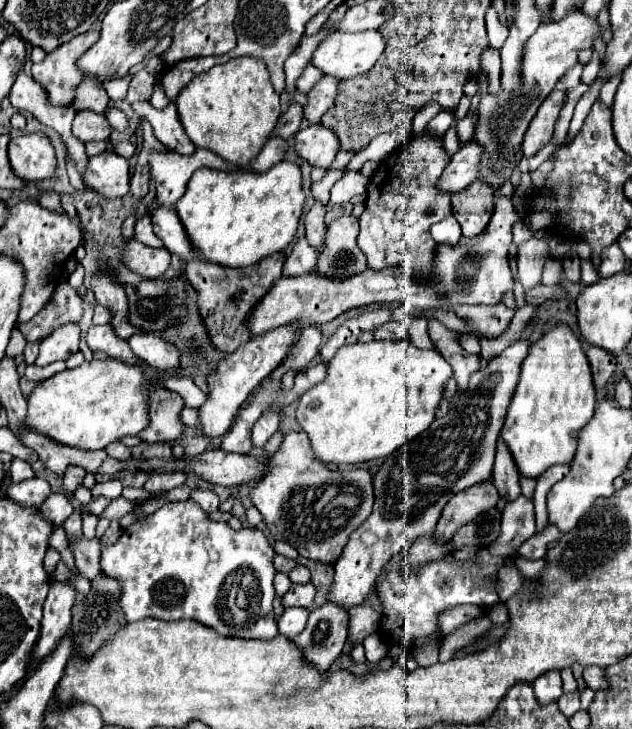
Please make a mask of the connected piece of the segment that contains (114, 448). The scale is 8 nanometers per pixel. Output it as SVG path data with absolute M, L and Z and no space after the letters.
M114 442L114 444L110 444L105 451L110 457L116 458L116 460L130 460L130 458L132 458L132 448L124 446L122 442Z

